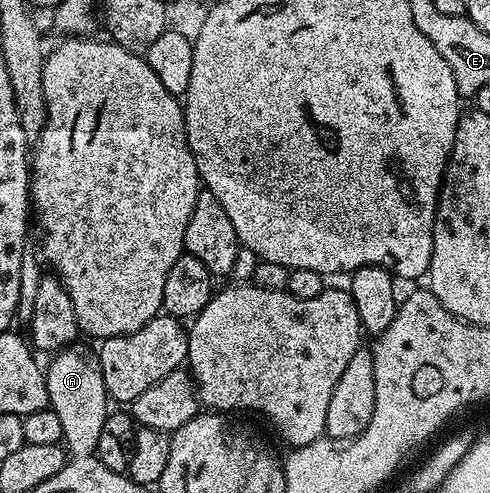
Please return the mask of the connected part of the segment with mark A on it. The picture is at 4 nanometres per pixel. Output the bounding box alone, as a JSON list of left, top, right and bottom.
[45,345,109,463]

